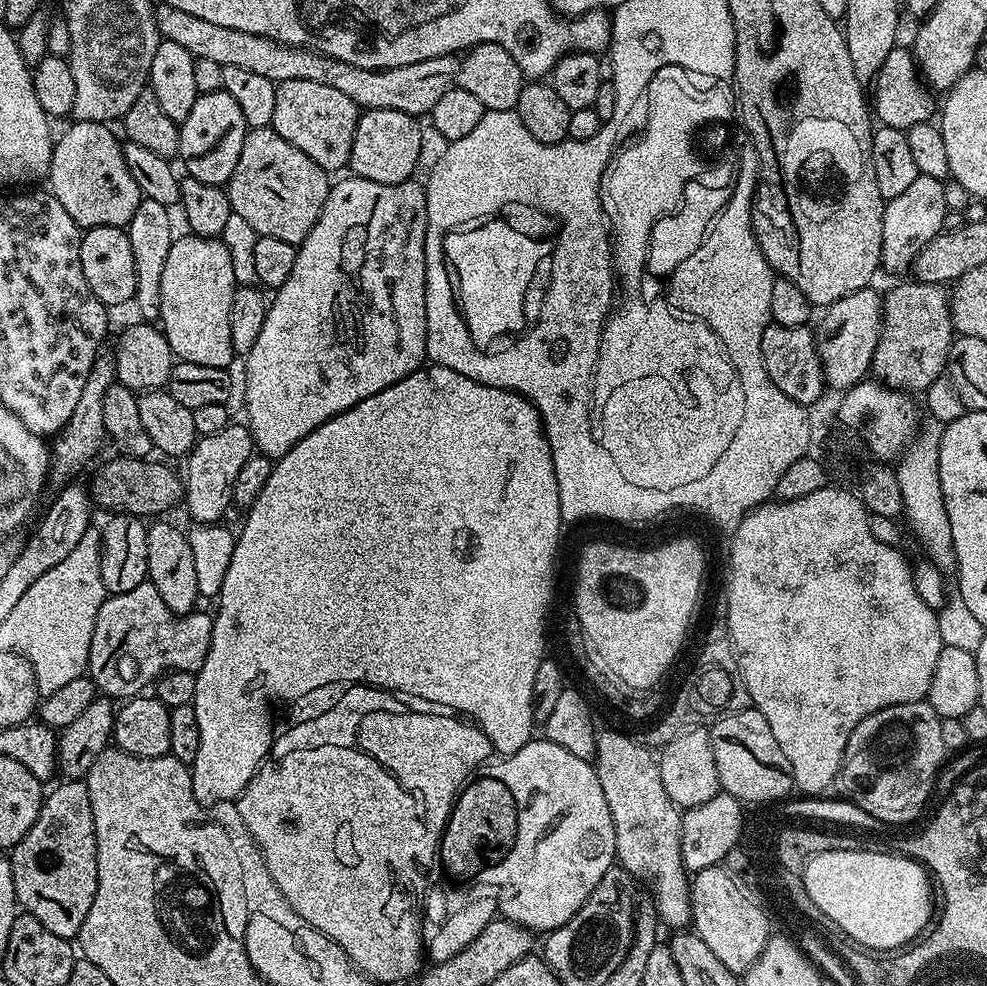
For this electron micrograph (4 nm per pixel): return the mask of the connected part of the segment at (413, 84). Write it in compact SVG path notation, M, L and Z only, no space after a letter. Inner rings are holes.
M167 2L157 3L154 9L161 37L190 50L197 60L207 58L210 62L218 62L220 68L239 66L241 70L251 70L274 82L322 82L322 86L334 86L334 90L346 94L346 98L353 100L361 110L402 110L402 114L424 118L431 113L434 102L438 102L438 98L442 98L442 94L453 87L456 79L458 60L455 55L426 58L422 62L410 62L397 68L363 68L335 60L333 56L321 52L313 52L311 48L291 48L288 44L280 44L258 34L246 34L246 30L217 26L215 22L206 22L206 18L186 14L186 10L178 10Z

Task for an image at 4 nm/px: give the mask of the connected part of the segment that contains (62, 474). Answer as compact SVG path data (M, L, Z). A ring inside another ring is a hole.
M101 354L97 356L94 366L90 366L90 378L86 378L86 386L82 386L82 394L78 398L78 406L74 406L74 414L66 422L66 426L60 429L58 435L50 444L50 484L53 489L59 490L75 481L76 476L83 470L84 466L95 456L103 444L106 444L104 434L104 423L102 422L102 398L106 398L106 390L110 390L112 384L117 383L116 379L116 358L112 354Z

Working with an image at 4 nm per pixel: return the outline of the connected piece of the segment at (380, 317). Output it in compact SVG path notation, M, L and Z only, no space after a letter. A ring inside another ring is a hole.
M349 175L348 180L340 180L331 185L328 197L322 206L322 214L318 214L318 222L306 234L300 243L294 258L294 270L290 270L290 278L275 289L271 297L266 322L262 322L262 331L254 341L254 350L250 350L244 364L244 400L248 403L248 420L246 426L252 432L252 443L255 451L268 456L273 462L285 456L297 442L306 438L322 422L358 406L362 398L370 398L386 386L394 386L394 382L402 382L410 374L414 374L425 363L428 354L428 331L426 330L426 194L425 185L419 179L403 180L397 184L370 182L361 176Z

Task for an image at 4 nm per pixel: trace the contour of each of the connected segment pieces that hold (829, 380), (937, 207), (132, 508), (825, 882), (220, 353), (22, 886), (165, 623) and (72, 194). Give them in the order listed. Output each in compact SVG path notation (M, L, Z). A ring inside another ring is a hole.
M869 286L854 290L854 294L846 294L846 298L827 305L820 325L815 325L816 349L824 371L824 383L829 389L850 389L869 375L881 330L882 296L874 289Z
M920 175L904 193L898 194L898 198L885 203L880 255L883 271L907 273L926 244L945 231L944 220L948 217L950 205L944 187L945 181Z
M152 458L115 459L106 461L92 478L90 500L95 507L97 504L98 507L105 508L108 514L156 518L164 514L167 508L181 503L184 481L179 471L175 472L174 469L167 468L164 464L155 464L155 459Z
M856 846L850 850L818 852L811 856L803 870L803 895L812 899L813 909L822 910L822 914L829 916L841 933L860 948L903 949L929 927L933 919L932 892L934 896L924 865L911 855L903 855L891 856L883 850L865 852Z
M194 236L173 239L166 254L166 266L162 269L162 294L160 295L159 327L166 342L170 342L173 357L180 362L194 362L198 366L228 368L234 360L230 338L230 302L237 290L234 267L231 266L230 252L220 238Z
M65 779L64 784L57 786L53 792L49 791L44 797L44 803L40 806L40 813L34 822L34 826L30 826L28 833L23 836L15 848L11 849L10 859L12 862L12 877L14 878L14 890L16 891L16 899L19 907L25 912L29 912L34 918L38 918L38 922L42 922L42 926L46 926L46 930L50 930L50 934L58 934L58 938L69 942L75 941L79 937L82 930L82 922L86 922L86 914L90 914L90 902L94 902L94 890L98 890L98 858L96 857L96 839L94 838L94 810L90 810L90 790L84 780Z
M139 584L126 594L109 595L102 602L94 622L87 675L105 697L139 696L147 684L155 685L169 670L199 672L210 650L210 635L205 632L206 620L204 624L200 610L176 616L152 584Z
M78 120L69 125L61 136L59 133L52 149L52 161L46 177L47 187L52 196L58 198L58 202L62 202L66 214L70 214L70 218L74 218L74 222L79 224L81 229L87 230L98 226L124 228L130 222L130 218L134 218L134 210L138 210L142 197L138 182L134 182L126 166L121 141L116 141L115 134L108 129L111 127L99 120Z

